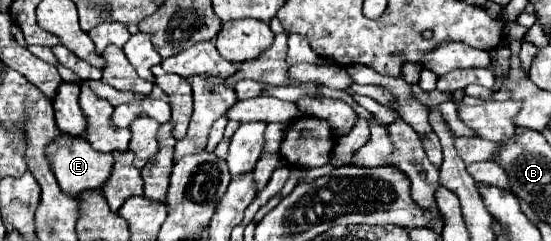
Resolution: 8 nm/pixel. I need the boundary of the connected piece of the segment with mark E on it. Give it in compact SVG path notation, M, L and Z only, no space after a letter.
M58 135L58 139L50 143L50 167L54 167L54 177L58 179L58 185L62 187L62 191L76 197L78 193L88 189L92 191L102 189L102 185L106 183L112 171L112 155L94 151L84 137L70 139L70 135Z

